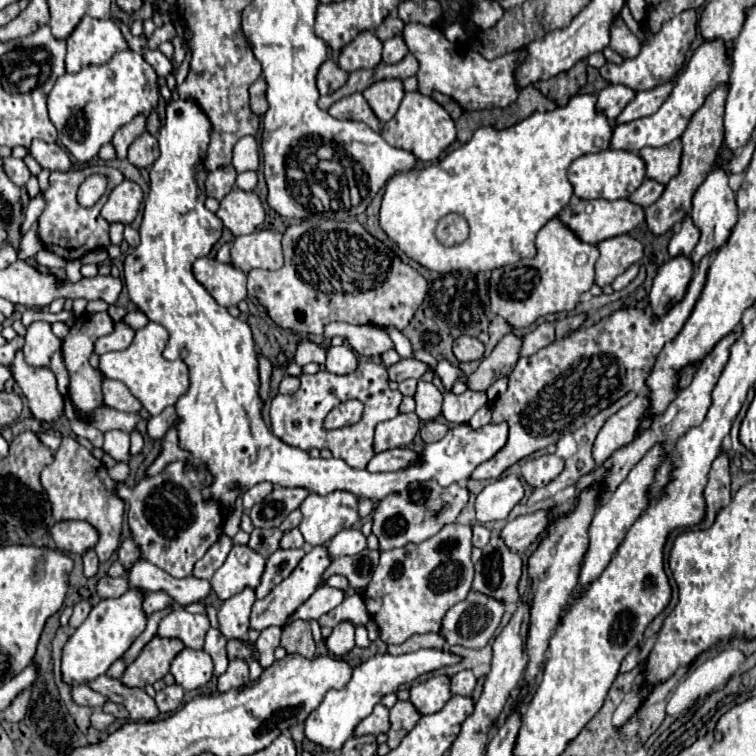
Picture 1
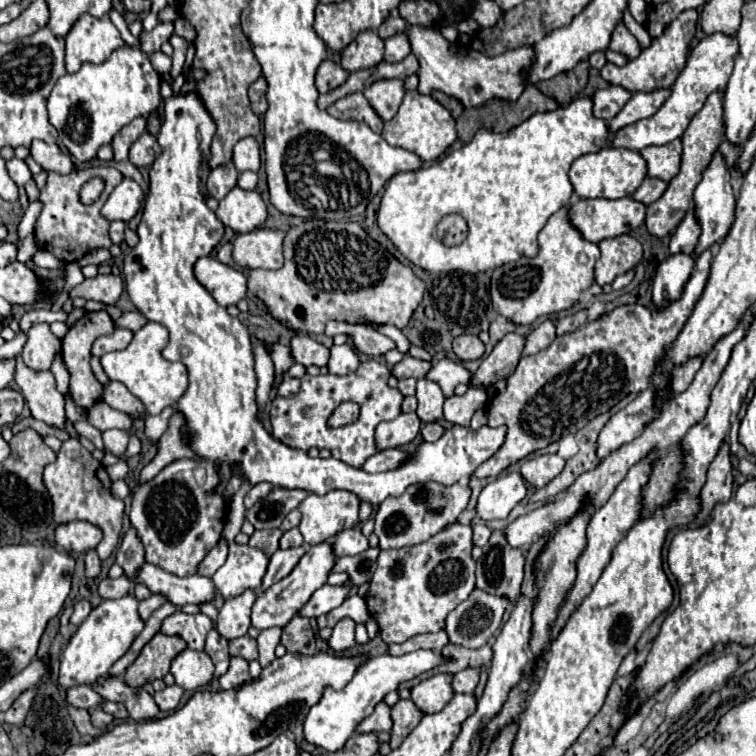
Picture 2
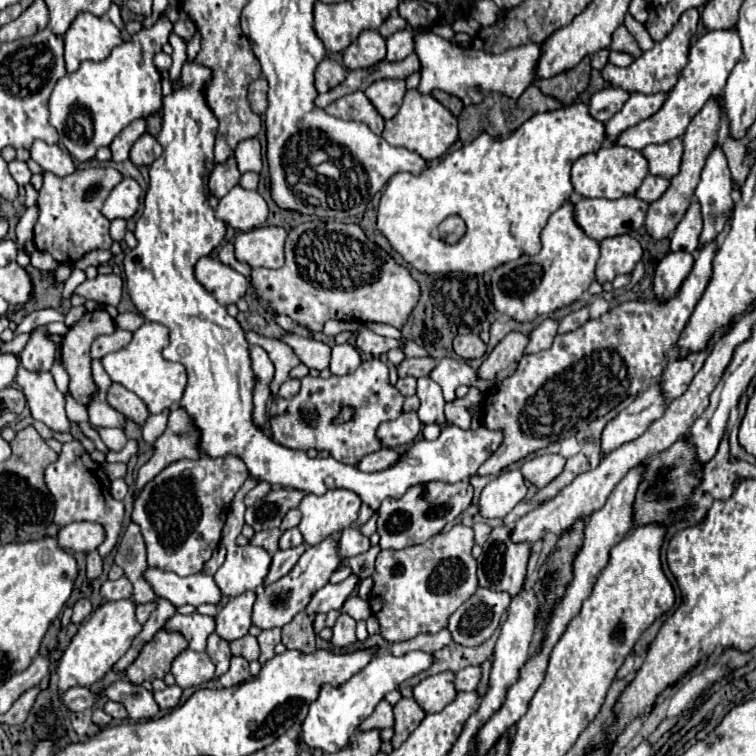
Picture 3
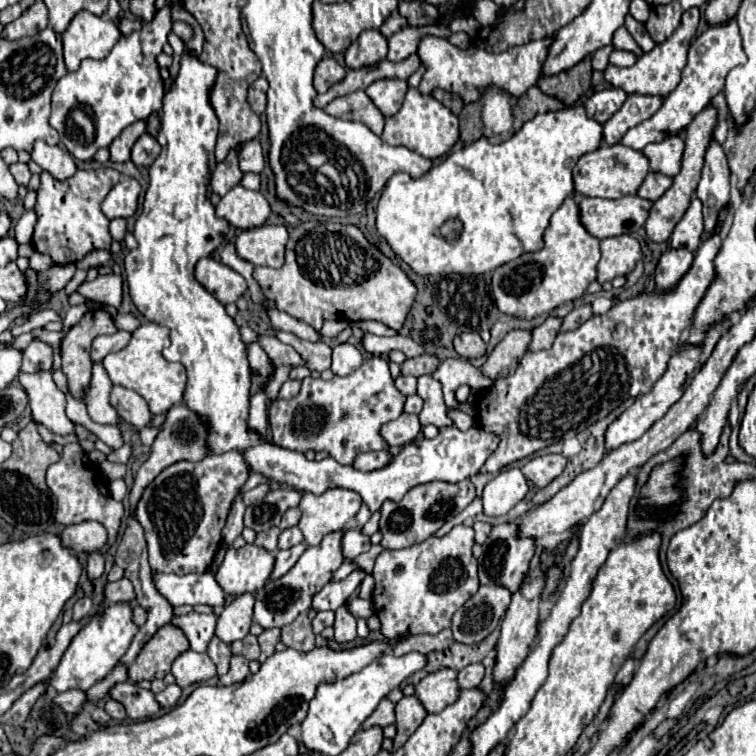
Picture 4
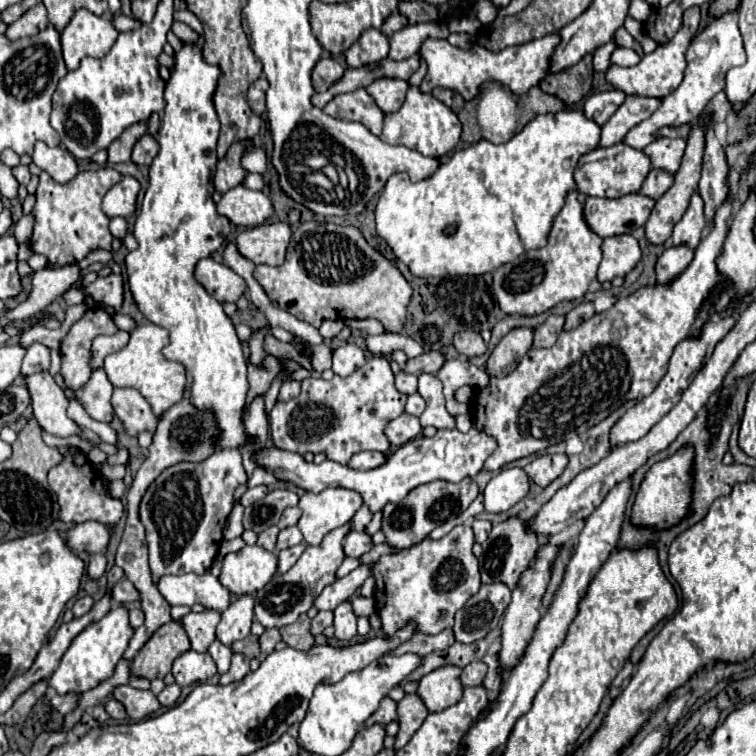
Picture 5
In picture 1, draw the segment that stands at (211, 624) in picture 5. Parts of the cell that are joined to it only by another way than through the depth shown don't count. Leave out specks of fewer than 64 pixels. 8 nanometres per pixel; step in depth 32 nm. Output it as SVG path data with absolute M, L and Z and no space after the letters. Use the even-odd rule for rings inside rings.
M174 608L168 616L162 618L158 636L180 638L188 648L202 650L208 628L210 620L206 614L188 614L184 608Z

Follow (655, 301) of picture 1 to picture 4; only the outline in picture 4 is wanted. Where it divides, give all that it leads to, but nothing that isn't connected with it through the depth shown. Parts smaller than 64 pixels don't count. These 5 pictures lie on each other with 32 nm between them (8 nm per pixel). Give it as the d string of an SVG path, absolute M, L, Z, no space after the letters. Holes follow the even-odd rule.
M670 248L662 254L656 266L656 286L658 290L670 290L690 268L694 256L688 248Z

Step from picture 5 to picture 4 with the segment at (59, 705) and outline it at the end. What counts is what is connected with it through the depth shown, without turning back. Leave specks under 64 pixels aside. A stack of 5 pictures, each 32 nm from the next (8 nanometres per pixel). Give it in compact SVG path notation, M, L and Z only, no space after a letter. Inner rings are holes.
M68 690L68 692L56 694L54 700L56 700L56 704L60 704L60 710L62 712L74 714L74 712L80 712L84 708L86 694L82 690Z

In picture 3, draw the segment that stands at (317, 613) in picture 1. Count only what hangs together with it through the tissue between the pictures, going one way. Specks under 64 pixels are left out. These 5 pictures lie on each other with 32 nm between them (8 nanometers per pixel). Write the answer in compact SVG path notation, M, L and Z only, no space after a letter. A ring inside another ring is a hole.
M348 576L346 580L338 582L338 584L326 584L324 588L320 588L314 596L312 602L306 608L306 614L320 614L320 612L330 612L330 610L338 610L342 608L344 600L348 596L352 596L352 592L356 590L360 580L356 580L356 576Z

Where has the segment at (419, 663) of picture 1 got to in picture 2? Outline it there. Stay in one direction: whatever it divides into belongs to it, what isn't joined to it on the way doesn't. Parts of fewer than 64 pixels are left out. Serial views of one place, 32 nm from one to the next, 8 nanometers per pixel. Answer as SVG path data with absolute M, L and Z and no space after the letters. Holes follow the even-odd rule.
M416 650L416 652L404 654L404 656L382 654L382 656L370 658L362 668L358 668L354 678L342 690L334 690L334 688L324 690L320 702L310 708L310 712L304 720L304 740L310 742L312 746L324 748L326 752L336 752L336 750L344 748L346 740L352 736L356 726L372 714L374 706L378 702L382 702L382 698L388 692L396 690L398 684L412 680L418 674L430 670L438 664L442 664L442 656L432 650Z

